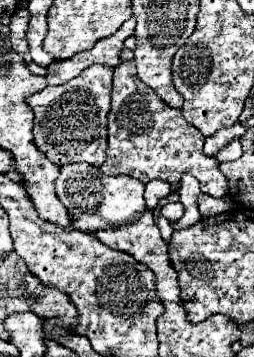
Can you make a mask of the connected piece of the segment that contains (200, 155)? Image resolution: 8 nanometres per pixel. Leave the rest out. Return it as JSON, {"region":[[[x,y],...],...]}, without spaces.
{"region":[[[134,60],[122,62],[114,68],[112,110],[108,114],[108,148],[106,162],[100,170],[108,176],[132,176],[144,184],[150,180],[166,180],[174,188],[180,184],[182,174],[190,172],[201,183],[201,191],[214,198],[228,194],[228,180],[220,172],[215,157],[206,156],[200,130],[188,124],[180,110],[170,108],[136,76]]]}

